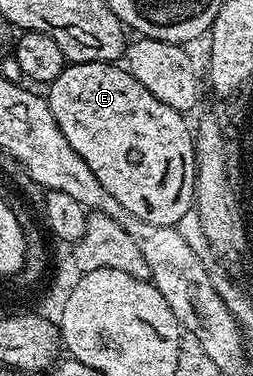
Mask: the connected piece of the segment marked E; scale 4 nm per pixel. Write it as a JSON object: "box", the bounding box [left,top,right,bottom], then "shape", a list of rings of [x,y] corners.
{"box":[45,62,195,227],"shape":[[[110,62],[64,66],[45,97],[73,152],[93,168],[101,188],[141,220],[176,227],[195,201],[195,139],[182,113],[157,100],[130,71]]]}

